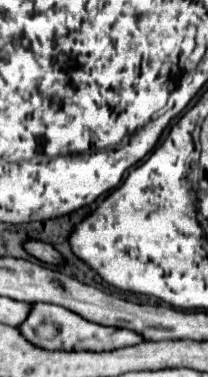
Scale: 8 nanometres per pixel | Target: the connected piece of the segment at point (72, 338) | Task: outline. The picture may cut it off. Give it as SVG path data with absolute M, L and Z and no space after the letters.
M44 302L32 304L32 312L28 312L24 324L20 324L18 330L30 344L36 344L38 348L44 348L44 350L100 352L100 350L116 350L116 348L124 348L124 346L132 346L132 344L142 342L142 338L132 330L100 326L100 324L94 324L94 322L80 318L78 314L74 314L62 306L44 304Z

